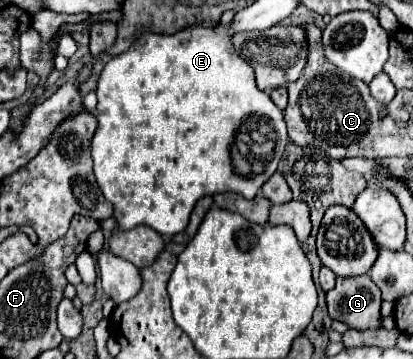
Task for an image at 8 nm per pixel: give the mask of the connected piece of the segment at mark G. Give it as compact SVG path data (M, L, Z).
M359 275L359 277L337 277L337 285L327 293L327 309L329 317L347 323L351 329L379 329L381 321L381 291L377 285L371 281L369 275Z

